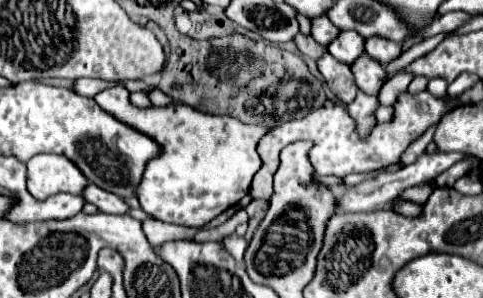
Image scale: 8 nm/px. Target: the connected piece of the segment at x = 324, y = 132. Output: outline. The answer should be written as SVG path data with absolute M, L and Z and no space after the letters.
M427 91L419 95L409 95L401 93L397 99L395 107L395 117L391 123L379 123L373 133L363 141L355 133L355 121L349 117L347 109L341 107L339 103L327 101L319 111L311 111L303 119L287 121L275 129L271 129L267 135L259 139L257 153L262 161L262 166L253 177L249 193L252 198L267 199L273 193L273 177L280 164L279 155L283 147L295 143L295 141L309 141L313 147L309 149L309 161L315 169L317 175L335 175L335 177L345 177L349 173L365 173L373 169L387 167L391 163L397 163L401 159L401 153L433 123L439 121L439 117L453 107L453 103L445 99L435 99Z

